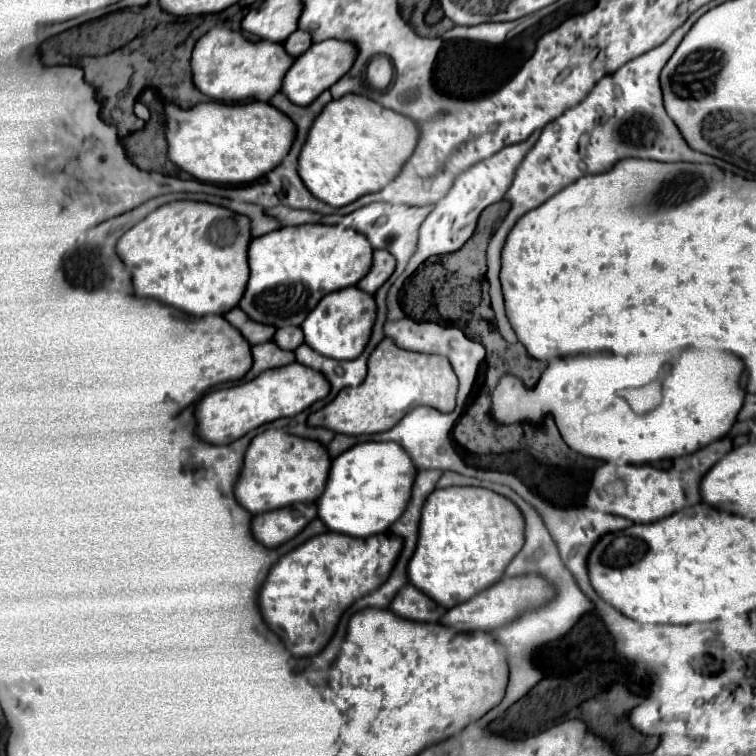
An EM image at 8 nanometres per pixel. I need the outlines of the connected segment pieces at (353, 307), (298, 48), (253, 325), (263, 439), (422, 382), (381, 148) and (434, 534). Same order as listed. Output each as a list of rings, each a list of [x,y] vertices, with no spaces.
[[[349,286],[349,288],[323,296],[317,308],[309,312],[301,328],[305,332],[305,344],[309,344],[319,354],[335,358],[335,360],[353,360],[367,346],[375,318],[377,318],[375,298],[357,286]]]
[[[295,30],[289,38],[287,38],[287,42],[283,44],[285,46],[285,50],[291,54],[291,56],[301,56],[309,46],[311,46],[313,42],[311,42],[311,34],[309,32],[305,32],[305,30]]]
[[[233,308],[231,312],[225,314],[225,318],[249,340],[251,346],[261,344],[261,342],[269,342],[273,338],[273,334],[275,334],[275,328],[273,326],[259,324],[259,322],[251,320],[241,308]]]
[[[269,428],[257,434],[245,452],[243,472],[235,484],[237,502],[251,514],[267,512],[273,508],[285,508],[295,502],[313,502],[321,496],[325,488],[325,478],[329,476],[331,458],[323,444],[309,438],[299,438],[295,434]]]
[[[383,338],[369,356],[369,374],[357,388],[343,388],[333,402],[309,416],[311,426],[325,426],[339,434],[377,434],[393,428],[411,408],[431,406],[453,412],[457,398],[457,376],[445,356],[419,354],[397,348],[391,338]]]
[[[347,94],[339,100],[329,102],[325,110],[319,114],[319,118],[313,122],[309,138],[299,156],[299,176],[301,180],[305,180],[309,192],[313,192],[313,196],[319,196],[319,200],[329,202],[335,208],[345,206],[365,194],[385,188],[401,172],[405,162],[415,152],[417,138],[419,138],[417,122],[411,120],[409,116],[383,108],[375,100],[369,100],[365,96]]]
[[[449,486],[433,490],[423,506],[417,550],[409,562],[409,582],[445,608],[453,608],[503,578],[507,564],[525,544],[525,518],[509,498],[475,486]]]

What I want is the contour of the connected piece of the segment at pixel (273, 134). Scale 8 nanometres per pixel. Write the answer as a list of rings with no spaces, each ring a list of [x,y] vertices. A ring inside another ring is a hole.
[[[201,102],[189,110],[165,106],[169,158],[183,172],[209,184],[247,184],[271,172],[291,150],[295,122],[269,102]]]

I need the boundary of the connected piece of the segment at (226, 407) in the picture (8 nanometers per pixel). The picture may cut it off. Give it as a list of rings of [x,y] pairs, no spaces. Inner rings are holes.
[[[299,362],[265,370],[251,382],[237,384],[231,388],[219,388],[203,396],[195,412],[197,434],[211,444],[231,444],[265,422],[299,414],[313,402],[323,400],[329,390],[329,380],[325,380],[321,372],[315,372],[309,366],[301,366]]]

